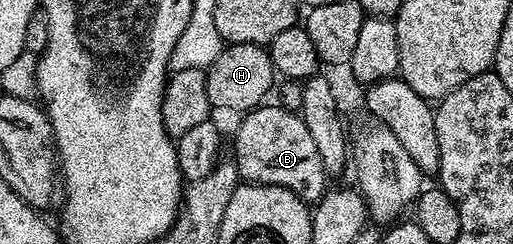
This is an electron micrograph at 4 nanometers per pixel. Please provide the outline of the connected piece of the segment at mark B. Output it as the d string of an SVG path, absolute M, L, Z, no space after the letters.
M263 103L241 118L234 133L232 160L243 182L275 185L292 191L302 201L316 203L328 191L328 174L316 151L312 134L297 112L281 104Z

